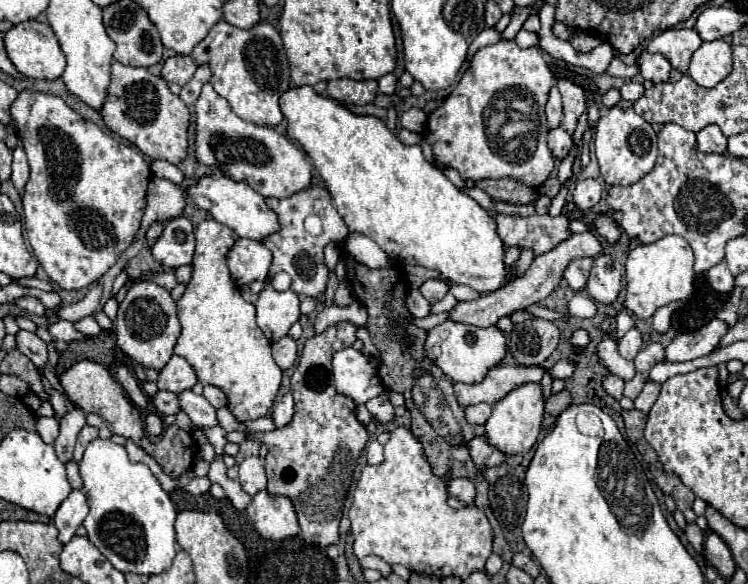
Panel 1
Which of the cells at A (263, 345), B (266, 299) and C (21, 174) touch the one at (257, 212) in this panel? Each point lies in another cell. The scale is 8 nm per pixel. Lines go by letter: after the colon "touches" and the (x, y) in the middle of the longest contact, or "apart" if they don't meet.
A: touches (226, 226)
B: apart
C: apart

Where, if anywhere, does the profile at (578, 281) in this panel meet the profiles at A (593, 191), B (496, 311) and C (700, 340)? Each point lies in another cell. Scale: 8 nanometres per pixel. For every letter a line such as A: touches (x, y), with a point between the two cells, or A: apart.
A: apart
B: touches (571, 261)
C: apart

